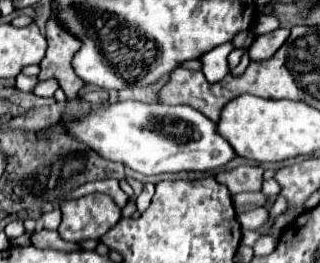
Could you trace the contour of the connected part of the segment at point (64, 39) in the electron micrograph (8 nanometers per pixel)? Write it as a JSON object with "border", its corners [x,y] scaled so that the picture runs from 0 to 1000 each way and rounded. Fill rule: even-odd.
{"border":[[[156,68],[144,122],[150,122],[150,198],[144,221],[125,236],[119,304],[169,297],[181,304],[181,327],[200,342],[200,357],[231,373],[263,335],[256,304],[244,304],[225,259],[225,213],[250,183],[250,167],[231,137],[194,114],[175,68]]]}

